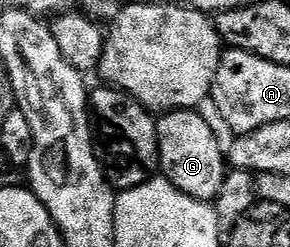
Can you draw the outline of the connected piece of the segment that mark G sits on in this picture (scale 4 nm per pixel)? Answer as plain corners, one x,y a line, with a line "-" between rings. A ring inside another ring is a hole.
198,109
168,111
157,120
160,141
160,175
180,193
213,204
228,174
228,155
214,127

